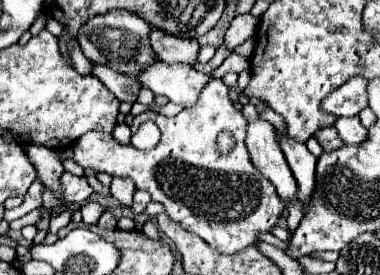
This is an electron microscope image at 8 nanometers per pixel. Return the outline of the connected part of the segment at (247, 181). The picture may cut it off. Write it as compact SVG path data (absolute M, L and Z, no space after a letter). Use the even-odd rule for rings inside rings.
M211 80L205 86L199 102L189 110L181 110L173 118L167 118L167 116L161 116L155 112L141 112L133 120L135 130L139 130L139 126L145 120L153 120L161 130L161 140L153 150L143 152L131 144L121 146L117 140L113 140L111 134L87 132L83 138L79 138L75 142L75 146L73 146L75 158L73 160L83 168L93 168L97 172L107 172L111 176L131 178L137 188L147 190L153 200L161 202L165 206L167 214L177 224L181 224L189 232L199 234L213 250L223 252L223 254L237 254L239 250L255 244L257 236L261 232L267 232L267 230L271 230L271 226L277 224L277 220L285 208L285 202L279 198L275 186L251 166L251 160L247 158L247 150L243 146L245 134L247 134L247 120L233 106L233 102L229 98L229 88L221 80ZM221 130L229 130L235 136L235 148L231 150L231 154L219 154L215 150L217 148L217 134Z

